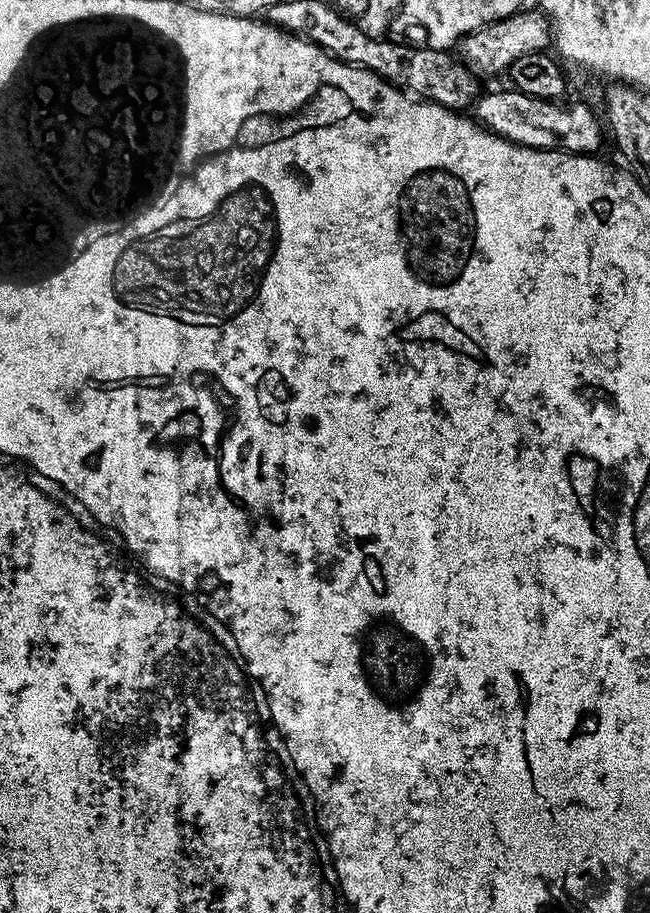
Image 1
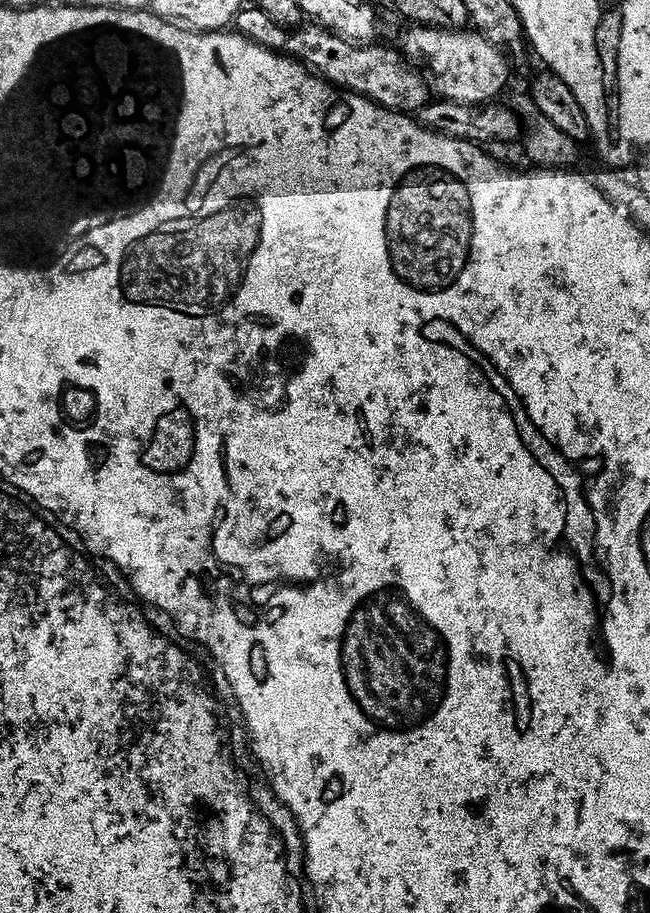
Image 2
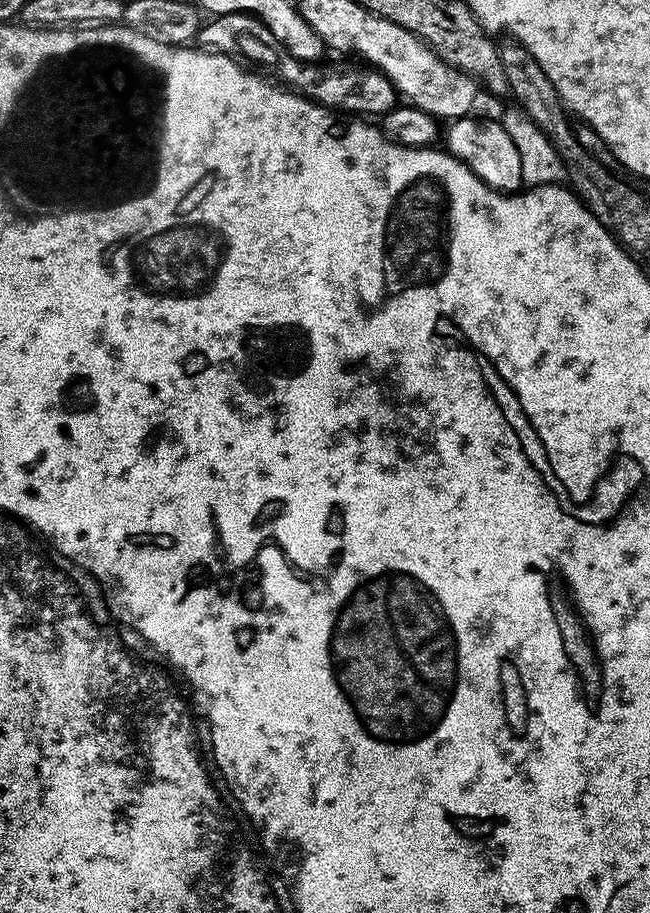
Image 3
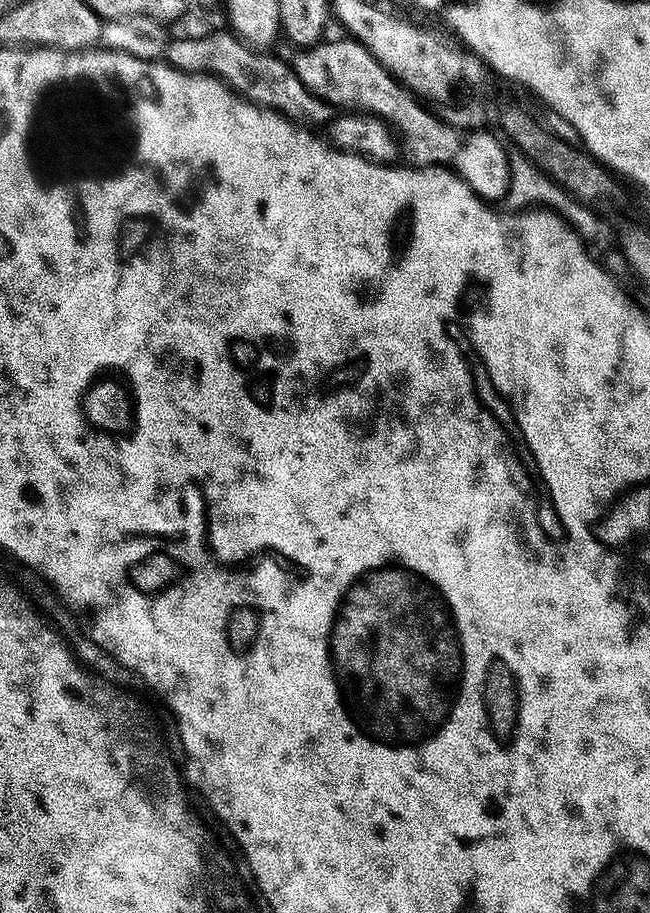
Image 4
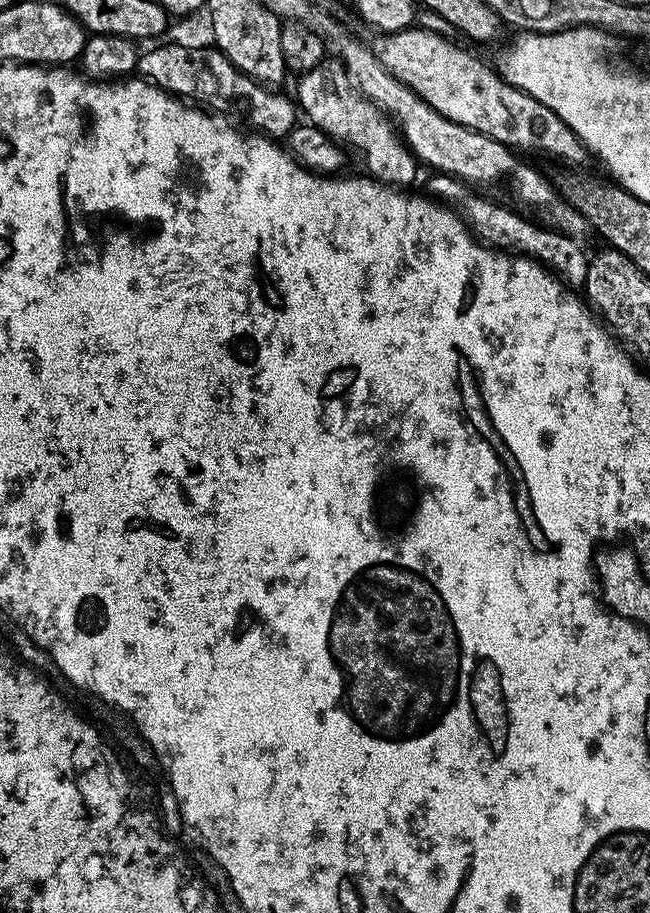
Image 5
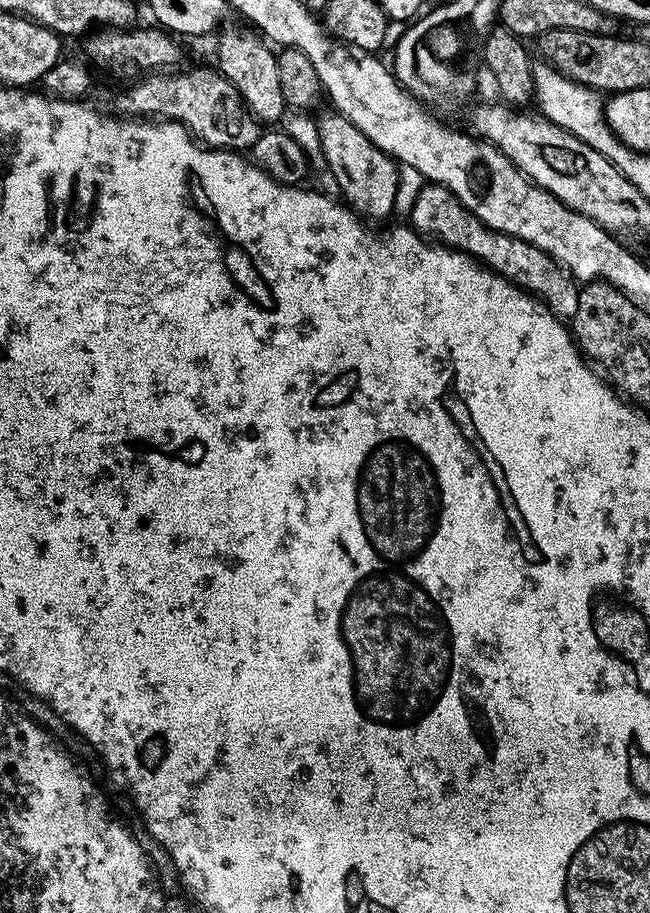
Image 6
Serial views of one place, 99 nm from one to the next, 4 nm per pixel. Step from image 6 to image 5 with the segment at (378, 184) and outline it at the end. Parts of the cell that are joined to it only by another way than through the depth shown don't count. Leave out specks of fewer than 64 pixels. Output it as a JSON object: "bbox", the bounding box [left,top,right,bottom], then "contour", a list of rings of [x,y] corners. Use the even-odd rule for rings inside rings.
{"bbox":[295,58,418,190],"contour":[[[332,58],[325,59],[317,68],[303,73],[297,80],[300,81],[296,84],[295,99],[299,111],[308,115],[305,116],[307,123],[322,130],[345,149],[353,148],[364,159],[363,171],[371,179],[401,190],[407,189],[407,184],[415,182],[418,161],[411,148],[404,143],[404,137],[394,127],[391,119],[381,112],[380,107],[371,104],[352,87],[343,64]]]}

